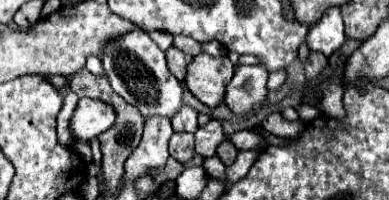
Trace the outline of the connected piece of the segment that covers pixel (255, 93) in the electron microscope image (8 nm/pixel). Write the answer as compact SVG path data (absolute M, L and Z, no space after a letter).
M238 65L228 83L224 103L236 115L248 113L254 105L262 105L268 97L268 71L260 65Z

